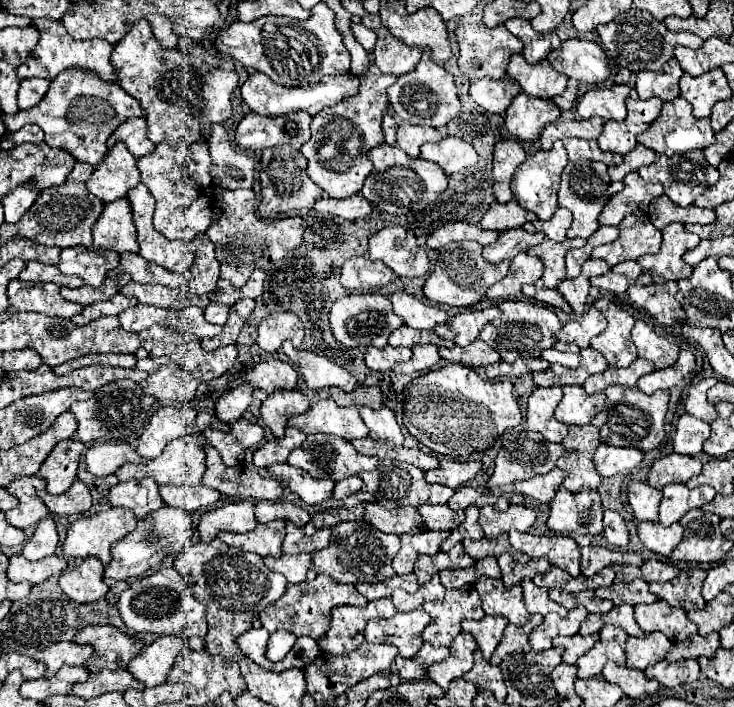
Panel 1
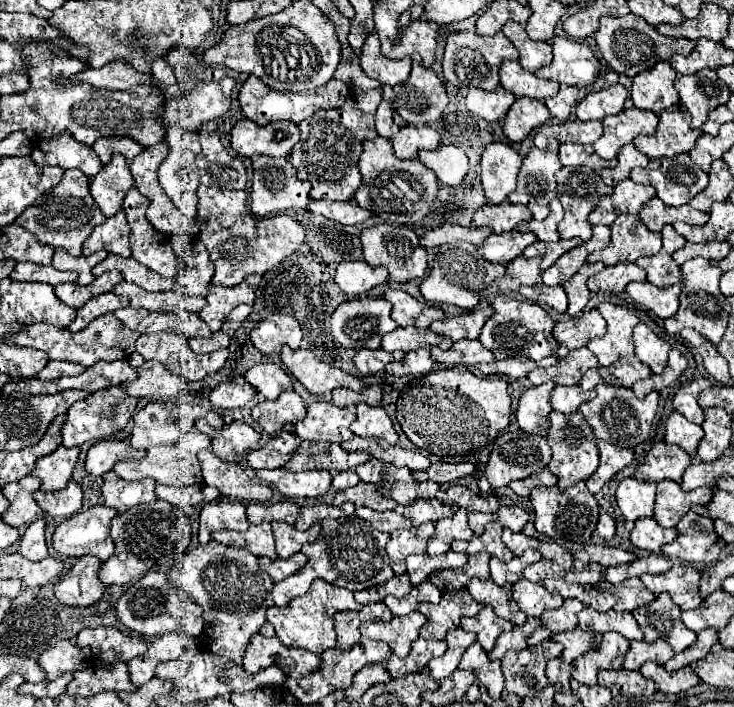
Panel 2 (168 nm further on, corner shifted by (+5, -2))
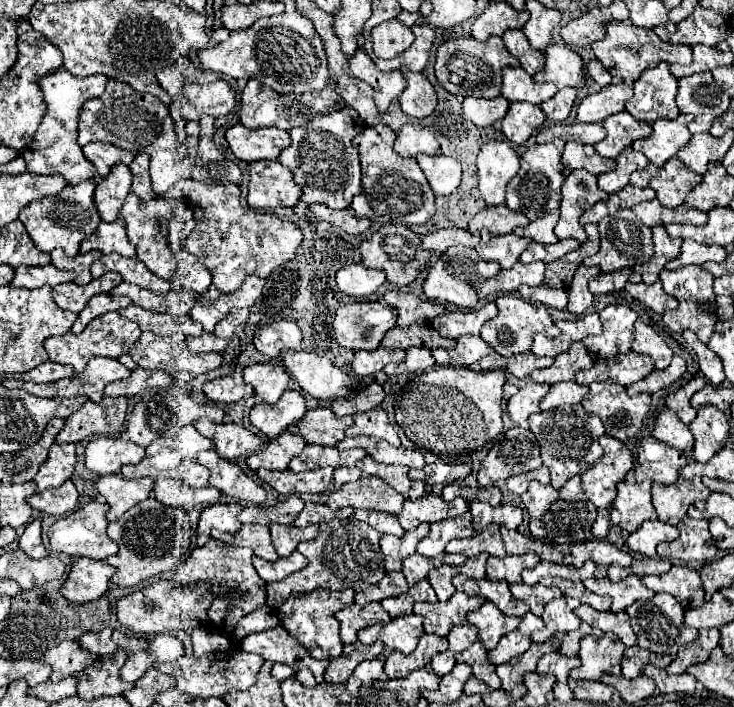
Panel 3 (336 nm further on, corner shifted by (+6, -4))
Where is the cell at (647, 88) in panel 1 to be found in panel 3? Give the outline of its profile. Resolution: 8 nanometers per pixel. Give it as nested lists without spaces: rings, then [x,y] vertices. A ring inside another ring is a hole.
[[[660,62],[654,68],[642,72],[642,76],[634,82],[634,96],[628,100],[626,110],[648,124],[656,122],[658,118],[676,118],[676,92],[678,80],[670,74],[668,64]]]

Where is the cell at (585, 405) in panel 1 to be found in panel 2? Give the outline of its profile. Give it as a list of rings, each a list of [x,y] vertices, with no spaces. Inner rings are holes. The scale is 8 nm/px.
[[[579,384],[573,386],[555,386],[551,392],[551,406],[557,412],[571,414],[579,408],[581,402],[587,402],[595,396],[595,392],[585,392]]]

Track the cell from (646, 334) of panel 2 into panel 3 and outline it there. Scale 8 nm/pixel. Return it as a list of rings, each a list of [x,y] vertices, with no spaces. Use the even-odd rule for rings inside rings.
[[[640,318],[636,320],[636,336],[632,342],[632,350],[638,354],[650,356],[654,362],[654,368],[658,368],[658,370],[666,368],[672,360],[672,350],[668,348],[668,344]]]

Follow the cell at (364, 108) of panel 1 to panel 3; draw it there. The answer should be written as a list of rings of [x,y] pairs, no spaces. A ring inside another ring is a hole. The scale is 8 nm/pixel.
[[[352,108],[336,110],[334,114],[316,114],[310,124],[290,130],[292,144],[280,154],[280,162],[294,174],[294,182],[302,188],[302,202],[322,202],[330,208],[348,208],[352,198],[362,190],[360,158],[352,146],[352,138],[366,128]]]

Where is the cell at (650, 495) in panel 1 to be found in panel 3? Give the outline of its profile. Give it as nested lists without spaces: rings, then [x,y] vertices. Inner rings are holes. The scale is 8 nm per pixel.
[[[622,480],[618,484],[618,494],[614,498],[614,506],[620,510],[622,520],[620,526],[626,532],[638,530],[638,526],[644,520],[654,520],[656,510],[652,506],[652,482],[634,482],[634,480]]]

